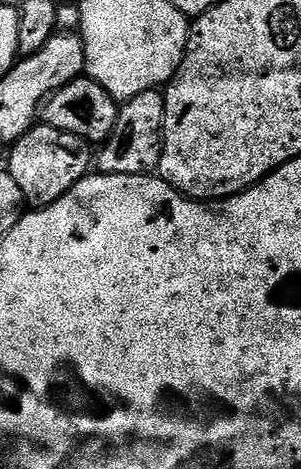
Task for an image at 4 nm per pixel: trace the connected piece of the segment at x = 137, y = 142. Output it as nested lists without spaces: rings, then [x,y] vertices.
[[[161,89],[140,92],[127,102],[121,103],[116,124],[112,132],[101,143],[96,154],[96,170],[112,176],[136,176],[154,174],[162,155],[162,121],[166,111],[166,100]]]

